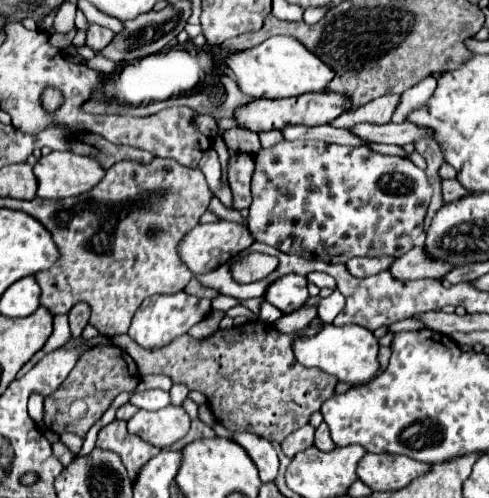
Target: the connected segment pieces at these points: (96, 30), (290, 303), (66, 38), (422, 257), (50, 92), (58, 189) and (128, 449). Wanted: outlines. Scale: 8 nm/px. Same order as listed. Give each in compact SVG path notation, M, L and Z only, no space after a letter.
M90 24L88 28L88 46L98 54L104 46L108 46L114 38L114 32L108 28L102 28L98 24Z
M288 274L276 280L266 292L266 300L270 300L282 314L296 312L306 304L308 298L310 296L306 290L306 278L296 274Z
M74 28L74 30L70 30L68 34L50 36L50 44L52 44L54 48L62 48L62 50L66 50L66 48L72 44L72 38L74 38L74 34L76 34L76 28Z
M414 246L410 252L396 258L388 268L388 272L392 272L392 276L396 276L396 280L440 278L448 270L452 270L450 264L442 264L442 262L428 258L428 254L424 252L422 246Z
M44 88L44 92L42 92L42 108L46 110L46 112L56 112L62 104L64 104L64 96L62 96L62 92L60 90L56 90L56 88Z
M50 152L38 160L34 174L38 178L38 196L56 200L90 192L106 172L88 156L74 152Z
M114 420L112 424L108 424L108 426L104 426L100 430L98 440L96 440L96 448L116 452L120 456L120 460L124 460L126 472L128 472L128 476L130 476L132 482L136 480L140 468L152 456L156 456L160 452L158 448L150 446L148 442L140 440L138 436L132 436L126 430L126 422L120 422L120 420Z

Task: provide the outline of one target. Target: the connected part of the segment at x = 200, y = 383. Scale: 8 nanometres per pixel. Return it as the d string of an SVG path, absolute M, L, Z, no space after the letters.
M258 320L246 322L242 326L230 328L230 330L218 330L210 338L196 340L188 334L178 336L172 340L172 344L166 344L164 348L140 348L128 334L120 334L112 338L112 344L118 344L122 350L126 350L132 360L140 368L140 376L148 374L164 374L172 378L174 384L184 384L188 390L198 390L208 398L210 410L218 422L222 422L232 432L252 432L256 436L262 436L270 442L282 442L290 432L298 430L300 426L308 424L310 416L320 410L320 406L334 396L334 388L338 380L334 376L328 376L326 372L320 372L316 368L304 368L296 362L292 352L292 340L296 334L282 334L270 324L260 324Z

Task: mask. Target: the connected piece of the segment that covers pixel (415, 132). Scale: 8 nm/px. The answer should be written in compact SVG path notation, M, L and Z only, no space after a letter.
M402 122L402 124L356 124L350 128L354 136L360 136L360 140L364 142L372 142L372 144L398 144L398 146L404 146L412 140L418 140L418 138L428 138L432 136L432 132L428 128L420 128L416 124L410 124L410 122Z

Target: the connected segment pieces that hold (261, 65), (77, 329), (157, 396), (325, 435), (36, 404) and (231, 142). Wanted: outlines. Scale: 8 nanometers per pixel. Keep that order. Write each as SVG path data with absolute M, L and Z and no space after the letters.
M274 36L256 48L232 54L228 56L228 66L236 74L242 92L252 98L290 98L304 92L320 92L326 90L328 82L334 78L332 68L328 68L320 58L312 56L312 52L290 36Z
M82 302L82 304L76 304L76 306L70 310L68 318L70 318L72 338L78 338L78 336L82 334L84 326L88 324L88 318L90 318L90 308L88 308L88 304L84 304L84 302Z
M148 390L148 392L136 392L130 396L130 404L142 410L160 410L170 404L170 394L164 390Z
M322 422L322 424L316 428L314 446L316 446L318 450L322 450L322 452L334 450L334 442L332 442L332 438L330 438L330 428L328 428L328 424L324 424L324 422Z
M30 396L28 400L28 412L34 422L42 422L42 402L44 402L42 396Z
M234 128L234 130L226 130L224 134L224 142L230 150L238 150L238 152L252 152L256 154L260 150L260 140L258 134L246 128Z

